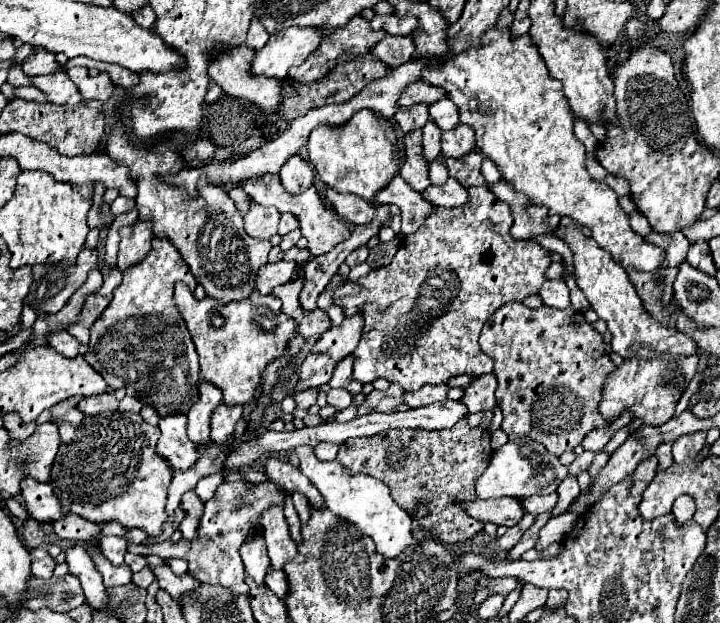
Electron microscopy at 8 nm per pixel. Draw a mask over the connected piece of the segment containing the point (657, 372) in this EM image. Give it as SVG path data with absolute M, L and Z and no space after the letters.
M631 357L631 361L623 361L619 367L615 367L615 371L605 379L603 385L603 399L599 403L599 411L601 415L613 423L621 411L629 409L633 411L635 417L643 419L645 425L663 425L665 421L669 421L675 415L675 405L683 395L683 389L689 385L689 381L693 379L695 371L697 371L697 363L699 357L657 357L657 361L645 361L645 357Z

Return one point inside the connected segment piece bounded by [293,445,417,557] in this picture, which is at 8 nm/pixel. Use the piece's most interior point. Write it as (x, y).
(365, 501)

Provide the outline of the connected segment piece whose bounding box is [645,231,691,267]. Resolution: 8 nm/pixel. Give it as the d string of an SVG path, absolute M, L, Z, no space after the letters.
M651 231L645 237L645 241L653 243L653 245L657 245L657 247L661 247L665 251L665 259L663 259L661 267L677 267L677 265L681 265L685 261L685 255L689 251L689 245L691 245L681 231L669 233L669 235Z

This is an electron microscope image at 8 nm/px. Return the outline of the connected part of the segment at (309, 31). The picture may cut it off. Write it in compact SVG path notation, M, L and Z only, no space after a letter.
M289 27L269 37L267 45L255 53L251 75L285 79L291 67L301 65L321 43L321 33L313 27Z

